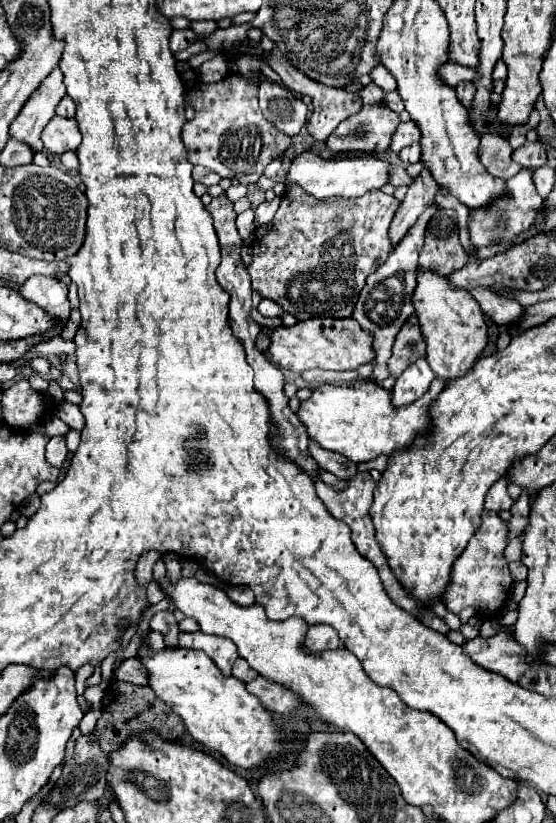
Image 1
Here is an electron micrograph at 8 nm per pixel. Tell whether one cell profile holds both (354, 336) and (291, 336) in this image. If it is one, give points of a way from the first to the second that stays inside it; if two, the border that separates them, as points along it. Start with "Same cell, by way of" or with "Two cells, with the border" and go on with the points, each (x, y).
Same cell, by way of (330, 347), (294, 339)

